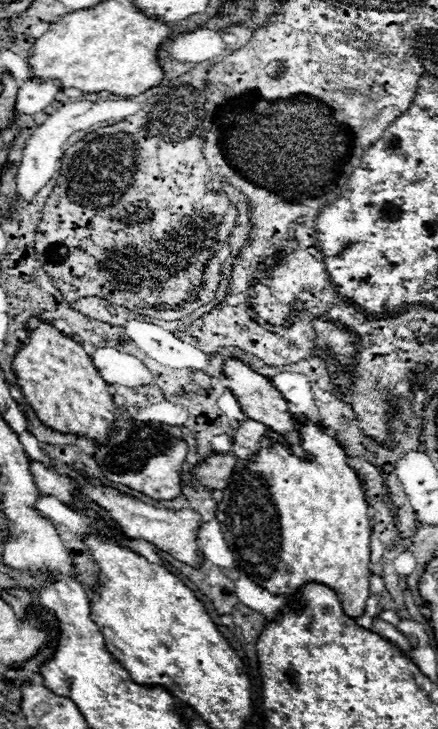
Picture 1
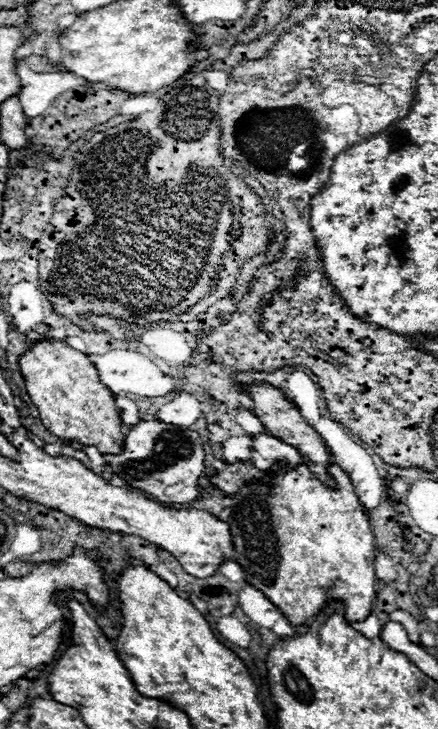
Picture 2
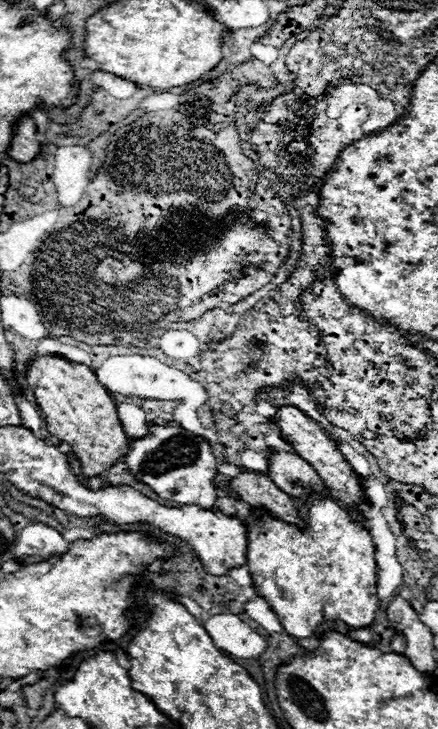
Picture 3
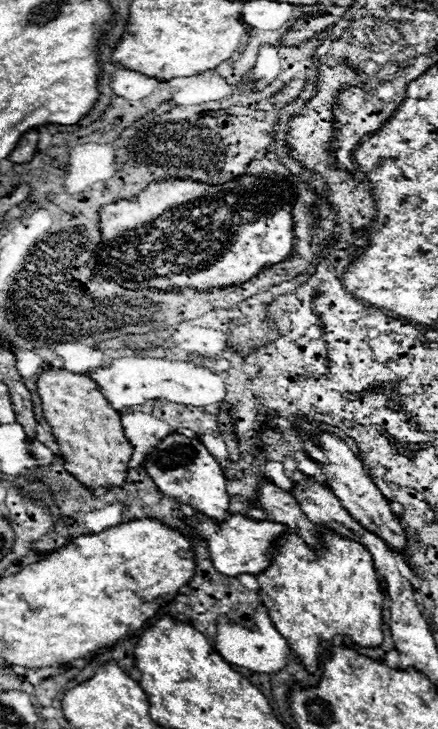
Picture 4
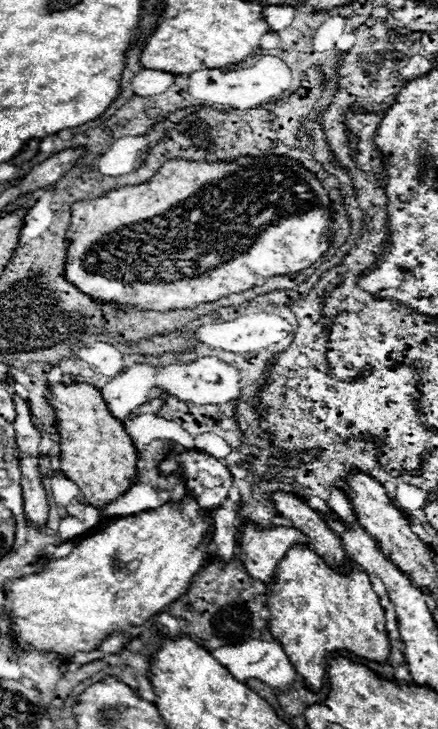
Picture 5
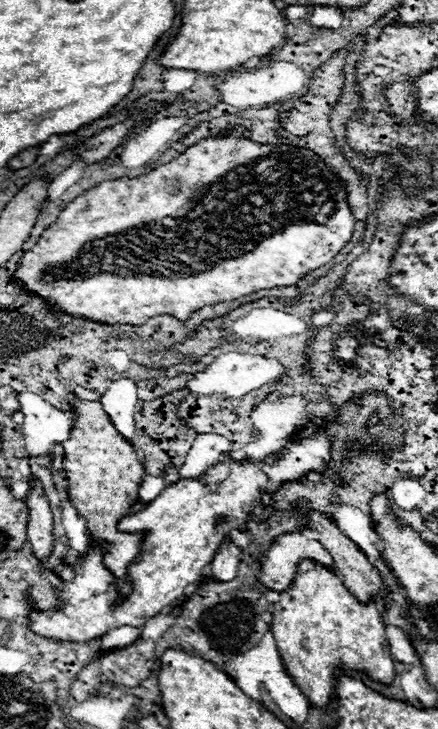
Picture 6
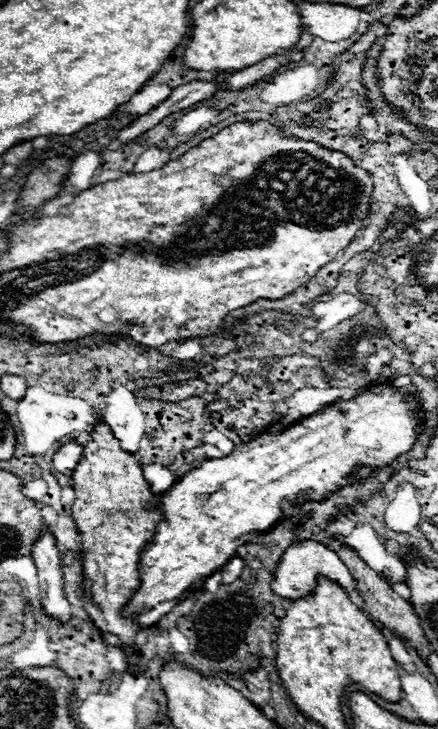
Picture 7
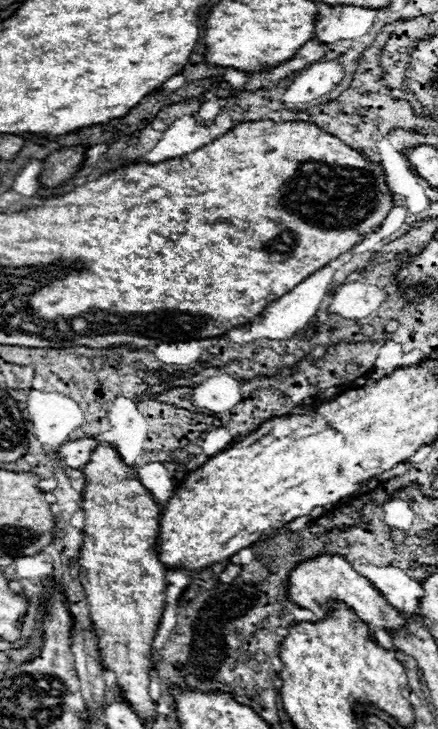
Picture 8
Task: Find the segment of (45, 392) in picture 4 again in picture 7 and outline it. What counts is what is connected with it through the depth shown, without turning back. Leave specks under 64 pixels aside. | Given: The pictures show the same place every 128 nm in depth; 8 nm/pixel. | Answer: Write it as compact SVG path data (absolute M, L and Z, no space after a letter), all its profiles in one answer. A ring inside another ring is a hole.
M102 420L94 424L90 436L92 440L82 446L82 458L72 472L72 488L76 492L72 516L82 536L82 570L84 576L92 580L92 598L102 610L108 632L120 638L120 646L128 656L128 668L134 668L132 640L138 634L138 616L132 620L122 618L120 610L140 586L140 574L136 568L138 558L160 522L160 512L154 512L158 502L148 504L154 494L144 480L142 466L138 464L136 456L120 448L120 442L112 436L110 428Z

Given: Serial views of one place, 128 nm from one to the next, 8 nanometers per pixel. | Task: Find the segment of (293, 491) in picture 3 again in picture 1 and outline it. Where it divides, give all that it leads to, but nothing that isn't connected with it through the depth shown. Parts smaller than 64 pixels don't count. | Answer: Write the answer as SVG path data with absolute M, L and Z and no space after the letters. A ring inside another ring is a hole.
M240 420L238 428L234 430L234 438L232 438L232 448L230 452L236 458L250 458L252 454L258 452L260 446L260 438L264 436L266 426L260 424L258 420Z

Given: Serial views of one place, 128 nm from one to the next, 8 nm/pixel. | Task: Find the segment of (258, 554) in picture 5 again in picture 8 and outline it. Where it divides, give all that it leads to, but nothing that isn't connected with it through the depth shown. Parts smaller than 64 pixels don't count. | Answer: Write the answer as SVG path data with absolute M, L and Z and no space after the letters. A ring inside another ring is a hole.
M322 554L322 556L310 558L306 562L300 562L290 572L290 578L288 578L288 598L294 604L312 610L318 618L322 618L328 612L330 600L342 600L344 604L348 604L368 624L370 632L382 630L382 628L384 630L398 628L398 626L404 624L404 620L398 614L398 610L392 608L386 602L386 598L380 596L380 592L374 590L364 576L360 576L356 570L352 570L352 566L344 558L340 558L340 556Z

